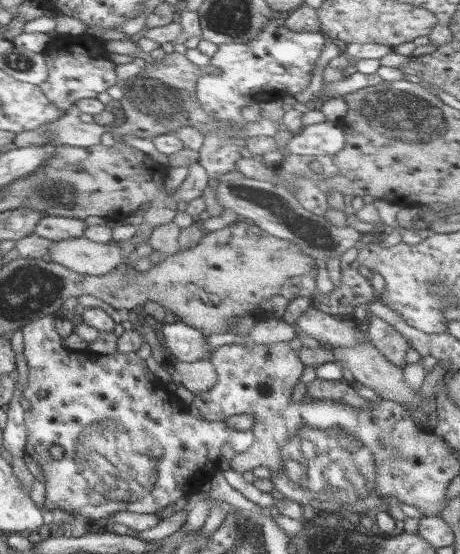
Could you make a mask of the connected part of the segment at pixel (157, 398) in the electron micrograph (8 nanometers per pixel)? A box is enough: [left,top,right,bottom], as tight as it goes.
[20,314,254,520]

